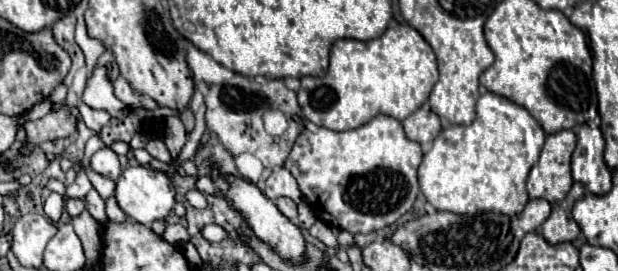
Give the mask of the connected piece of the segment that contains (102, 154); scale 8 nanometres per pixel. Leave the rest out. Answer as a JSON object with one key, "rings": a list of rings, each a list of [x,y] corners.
{"rings":[[[106,146],[106,148],[102,148],[102,150],[98,150],[94,156],[92,156],[92,160],[90,160],[90,168],[94,170],[94,172],[98,172],[100,176],[106,176],[106,178],[110,178],[110,180],[118,180],[118,176],[120,176],[120,162],[118,162],[118,156]]]}

